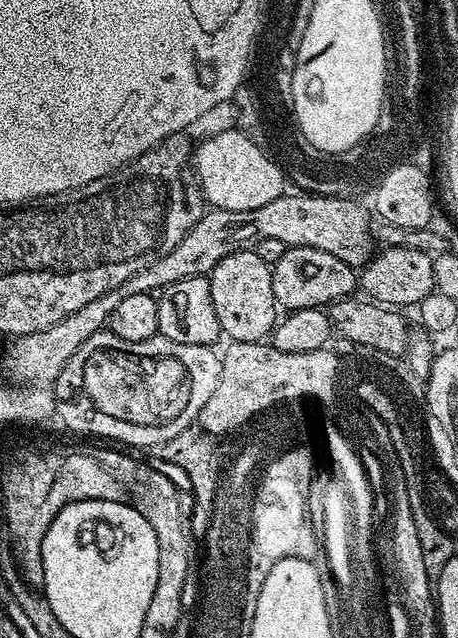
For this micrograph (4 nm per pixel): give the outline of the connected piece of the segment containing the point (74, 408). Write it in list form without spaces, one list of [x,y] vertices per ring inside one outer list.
[[[103,330],[92,334],[92,338],[88,338],[88,342],[84,342],[84,346],[80,346],[80,350],[76,350],[76,354],[72,354],[72,358],[68,358],[68,362],[64,366],[64,370],[54,381],[52,391],[54,391],[54,400],[58,403],[58,416],[71,428],[74,432],[83,432],[86,436],[103,436],[106,440],[119,440],[122,444],[131,444],[134,448],[153,449],[154,445],[160,442],[168,442],[168,438],[176,438],[176,434],[180,434],[185,428],[191,427],[197,421],[200,410],[204,410],[204,402],[208,402],[208,398],[212,398],[212,390],[208,390],[208,386],[216,386],[216,384],[202,384],[202,378],[220,378],[220,370],[222,369],[222,361],[219,353],[215,351],[211,345],[201,344],[200,346],[192,346],[191,344],[181,344],[180,342],[172,342],[166,336],[162,335],[162,352],[166,354],[178,354],[178,358],[188,366],[188,370],[192,370],[192,396],[190,402],[192,406],[186,408],[186,412],[182,414],[182,418],[178,418],[172,426],[164,426],[164,428],[140,428],[140,426],[132,426],[132,424],[124,424],[118,422],[114,418],[108,418],[100,412],[96,412],[88,400],[78,394],[76,386],[80,384],[78,380],[78,358],[88,356],[94,348],[98,348],[102,342],[118,342],[118,335],[109,330]]]

